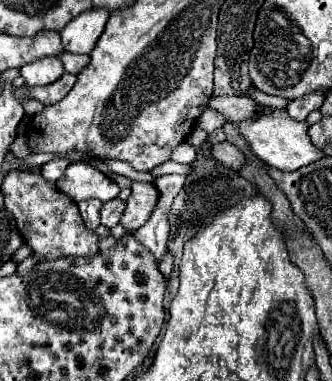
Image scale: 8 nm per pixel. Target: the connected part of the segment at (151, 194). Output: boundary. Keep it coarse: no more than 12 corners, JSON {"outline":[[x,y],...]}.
{"outline":[[133,182],[121,226],[139,230],[159,202],[155,184]]}

